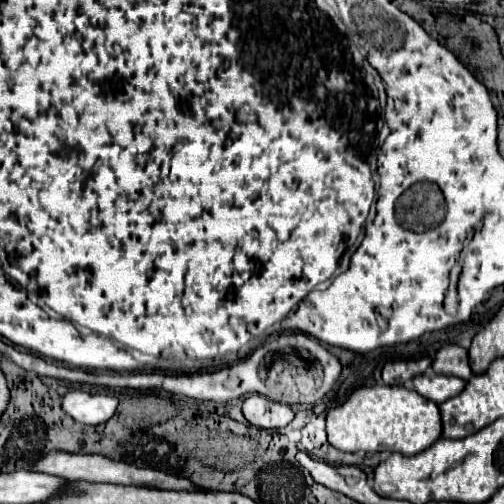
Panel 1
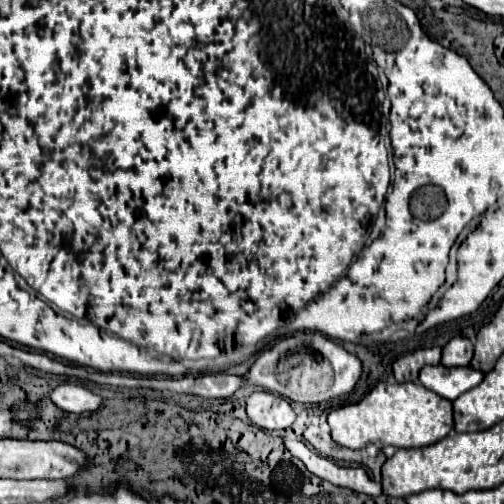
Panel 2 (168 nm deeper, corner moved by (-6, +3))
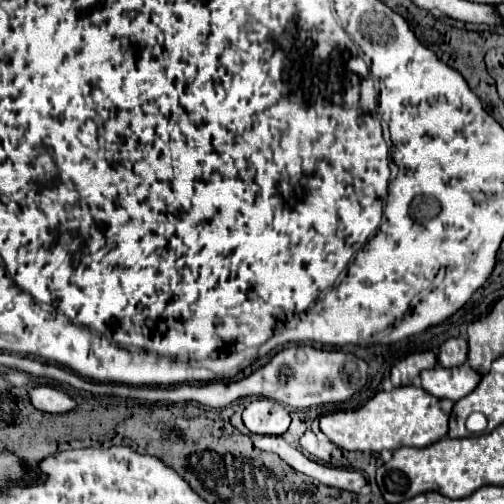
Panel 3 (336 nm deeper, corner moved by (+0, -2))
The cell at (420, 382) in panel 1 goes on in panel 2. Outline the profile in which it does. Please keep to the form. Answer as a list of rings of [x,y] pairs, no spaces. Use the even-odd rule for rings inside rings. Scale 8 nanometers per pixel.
[[[424,366],[420,370],[420,384],[438,396],[446,400],[456,400],[466,390],[472,390],[484,380],[484,374],[480,370],[474,370],[470,366]]]

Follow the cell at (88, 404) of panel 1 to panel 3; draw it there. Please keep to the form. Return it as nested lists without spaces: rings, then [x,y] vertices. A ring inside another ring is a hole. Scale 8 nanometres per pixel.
[[[50,385],[32,389],[30,399],[36,409],[46,411],[46,413],[68,413],[76,407],[76,401],[70,395],[66,395],[60,389],[54,389]]]

